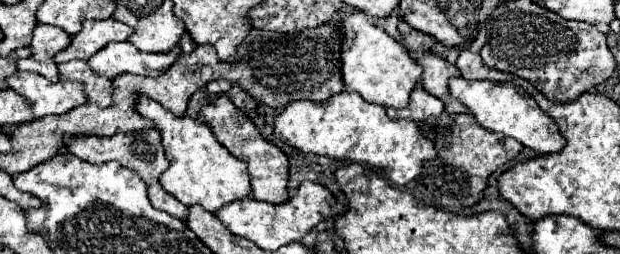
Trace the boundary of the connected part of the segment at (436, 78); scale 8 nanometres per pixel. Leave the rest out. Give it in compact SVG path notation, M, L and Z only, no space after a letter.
M424 53L420 59L416 59L424 73L422 73L422 87L432 93L434 97L446 101L446 111L450 113L468 113L466 107L462 105L454 105L454 107L448 107L452 101L450 97L450 91L448 91L448 79L454 77L454 75L460 75L458 67L448 63L446 59L442 59L440 55L434 55L434 53Z

